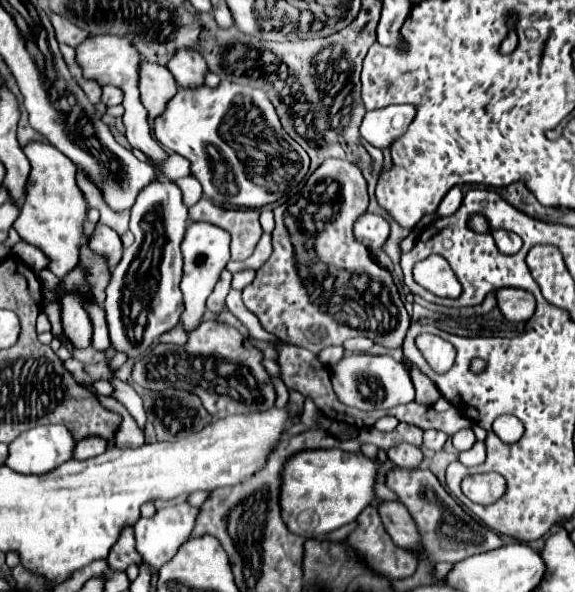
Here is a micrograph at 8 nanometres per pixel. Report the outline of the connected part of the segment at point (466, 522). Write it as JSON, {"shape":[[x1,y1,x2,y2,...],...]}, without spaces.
{"shape":[[396,468,396,470,388,472,386,482,388,482,390,490,394,490,400,496,400,500,404,502,404,506,416,520,418,530,422,534,422,546,424,546,424,550,428,550,428,556,434,562,456,564,468,556,482,554,482,552,502,546,502,540,498,534,494,534,486,526,482,526,480,522,476,522,470,514,466,514,458,506,458,502,444,490,444,486,434,476,434,472,430,472,426,468,414,468,414,470]]}

